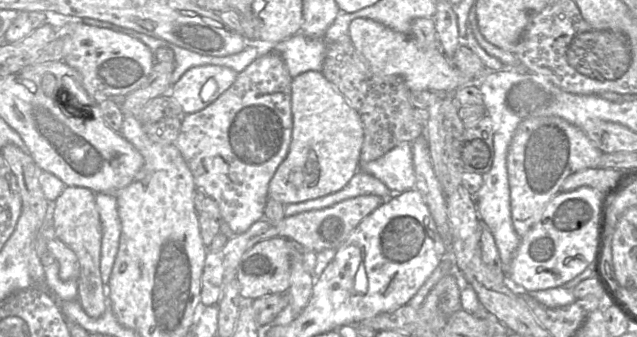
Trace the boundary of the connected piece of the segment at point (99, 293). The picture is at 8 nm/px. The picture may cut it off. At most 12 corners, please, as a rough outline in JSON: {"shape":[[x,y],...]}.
{"shape":[[65,187],[55,235],[80,264],[77,300],[105,311],[102,224],[93,191]]}

